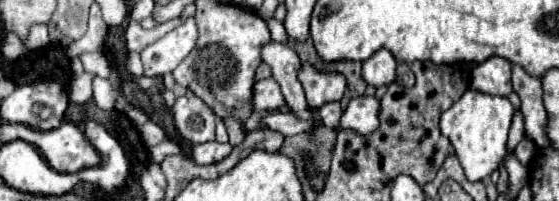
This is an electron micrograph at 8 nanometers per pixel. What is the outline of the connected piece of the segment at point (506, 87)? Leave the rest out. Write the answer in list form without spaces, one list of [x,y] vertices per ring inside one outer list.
[[[495,56],[485,60],[483,64],[477,64],[471,72],[469,88],[477,92],[485,92],[485,94],[509,96],[513,92],[509,60]]]

